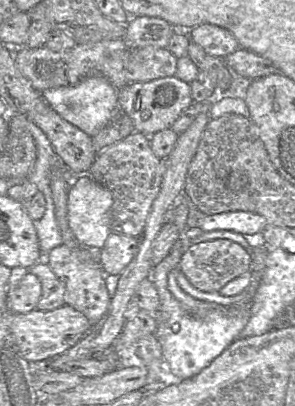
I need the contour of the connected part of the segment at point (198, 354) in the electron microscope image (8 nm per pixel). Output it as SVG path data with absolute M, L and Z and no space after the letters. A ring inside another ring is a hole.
M194 227L186 231L186 233L176 241L170 252L152 268L151 280L156 287L160 299L160 306L158 312L155 314L157 321L157 330L155 337L161 346L161 353L163 359L168 363L168 368L174 381L181 381L191 378L199 374L204 368L208 367L211 362L220 356L242 331L250 316L251 303L246 303L240 308L215 309L215 311L207 311L198 315L185 309L169 292L167 288L167 275L175 269L182 257L182 255L193 245L193 241L201 236L204 231L200 228Z

